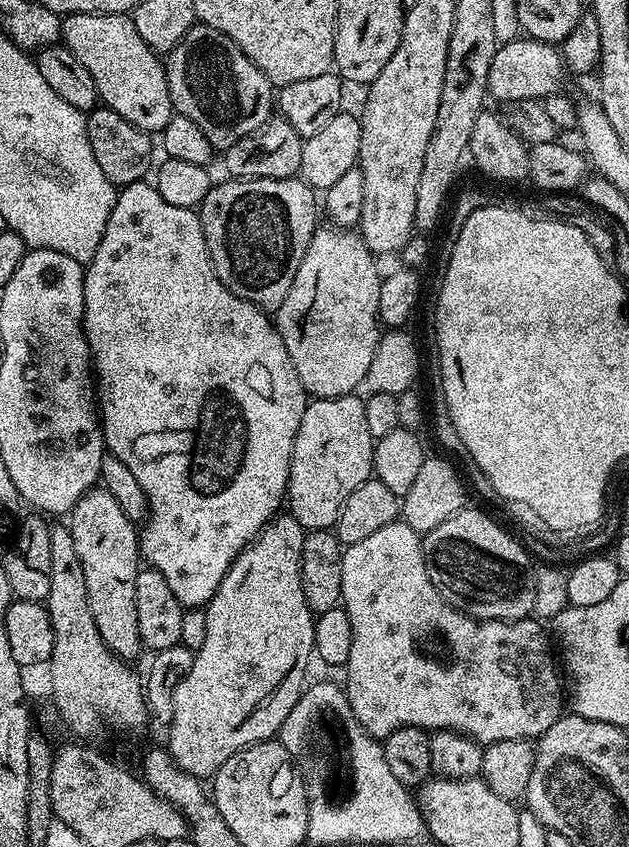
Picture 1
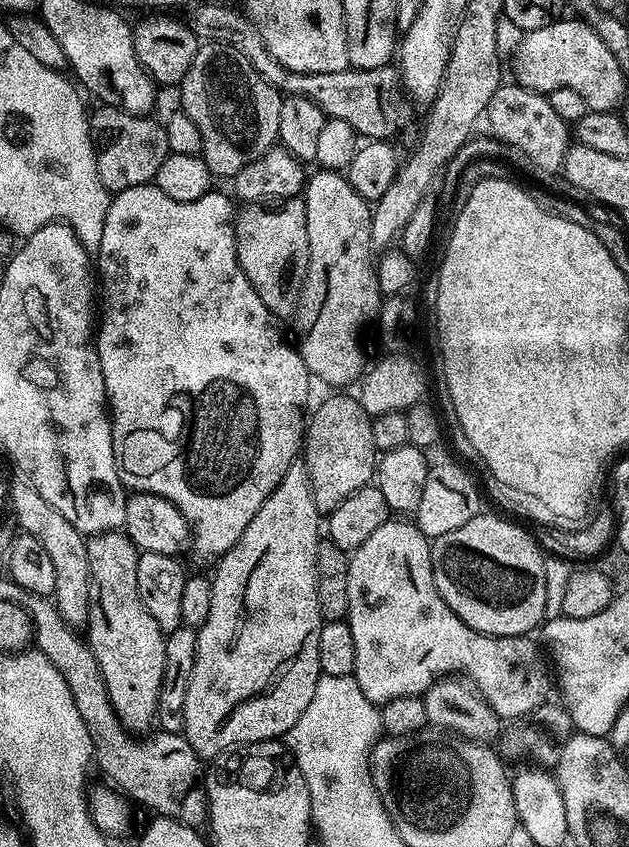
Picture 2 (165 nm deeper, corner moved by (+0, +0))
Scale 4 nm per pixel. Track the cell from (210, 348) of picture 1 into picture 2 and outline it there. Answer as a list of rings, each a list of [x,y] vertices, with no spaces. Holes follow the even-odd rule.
[[[155,183],[143,184],[142,186],[134,186],[130,190],[122,190],[115,193],[109,199],[108,209],[106,210],[106,222],[101,224],[99,232],[102,234],[102,242],[98,259],[100,259],[100,272],[98,268],[98,288],[104,291],[104,313],[98,316],[98,331],[95,333],[96,353],[100,359],[102,366],[102,378],[104,385],[108,391],[108,407],[112,417],[112,445],[114,446],[114,454],[116,455],[116,469],[120,475],[120,481],[123,482],[125,489],[135,490],[139,492],[149,492],[152,495],[160,495],[164,499],[168,499],[181,511],[181,514],[188,519],[188,523],[192,526],[195,543],[200,544],[200,548],[204,552],[216,552],[215,554],[223,554],[228,552],[234,546],[234,542],[238,542],[238,538],[242,538],[242,530],[246,530],[246,526],[250,526],[250,518],[254,518],[254,514],[258,514],[258,510],[262,510],[262,502],[266,502],[266,498],[270,498],[270,494],[274,490],[274,486],[278,486],[278,482],[282,482],[282,474],[286,474],[286,470],[290,470],[290,462],[294,462],[301,455],[304,437],[306,435],[306,412],[304,416],[304,403],[308,400],[308,380],[310,381],[310,373],[304,365],[304,359],[301,358],[299,351],[295,347],[292,348],[284,341],[284,336],[280,333],[277,321],[274,319],[272,312],[264,303],[262,298],[258,298],[258,294],[254,290],[254,286],[250,286],[250,278],[246,278],[246,274],[242,270],[242,266],[238,260],[236,253],[236,226],[235,219],[238,211],[237,205],[234,203],[231,195],[223,196],[219,190],[207,192],[202,198],[198,198],[194,202],[174,202],[174,198],[166,198],[166,194],[162,194],[162,190],[156,188]]]

